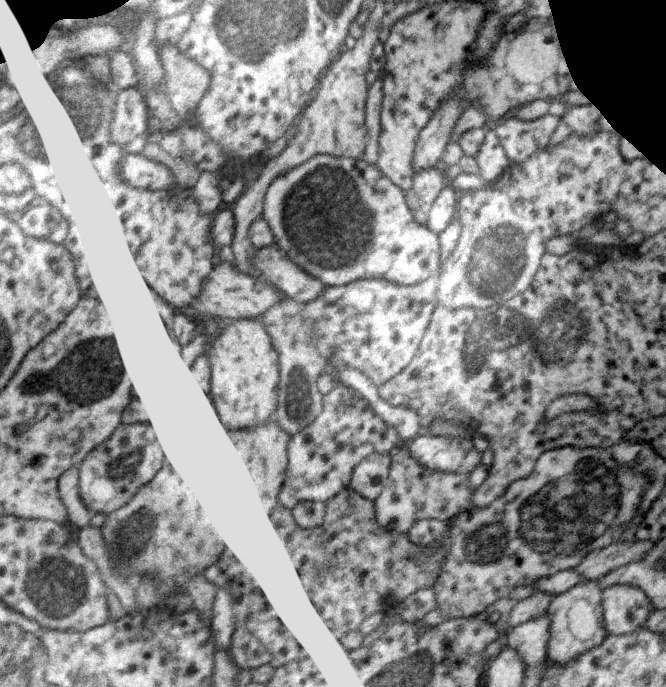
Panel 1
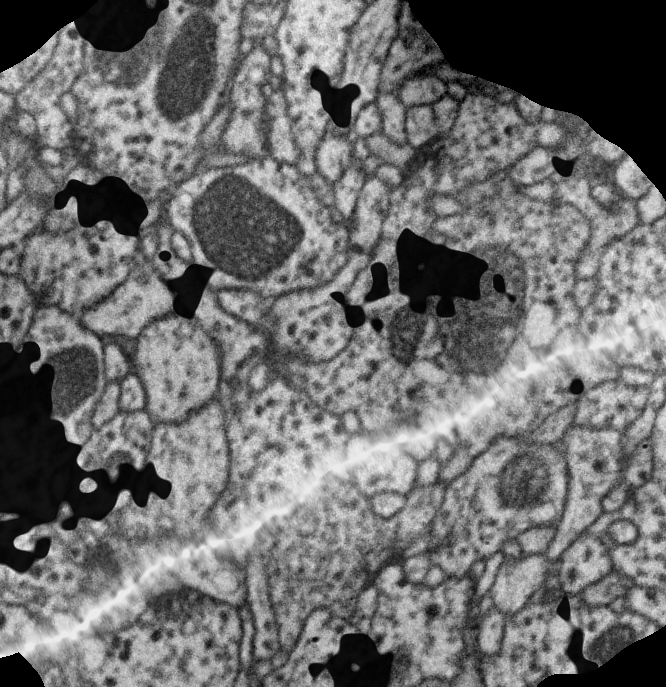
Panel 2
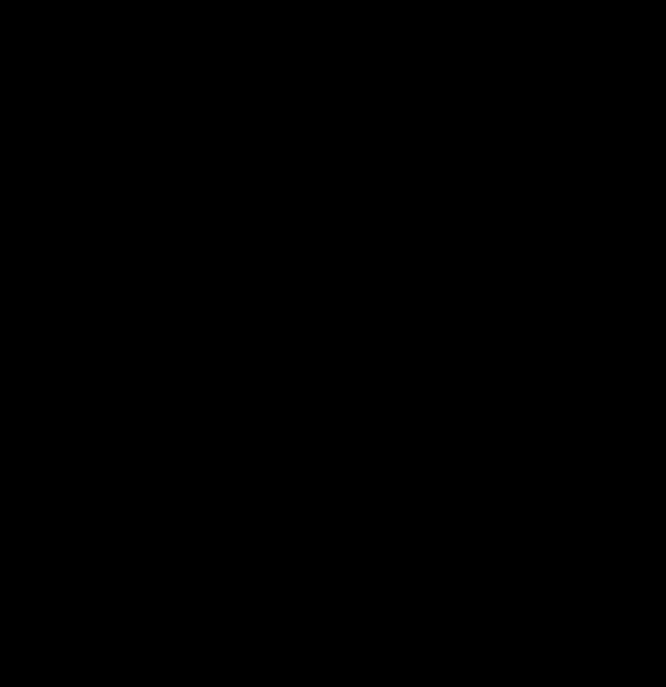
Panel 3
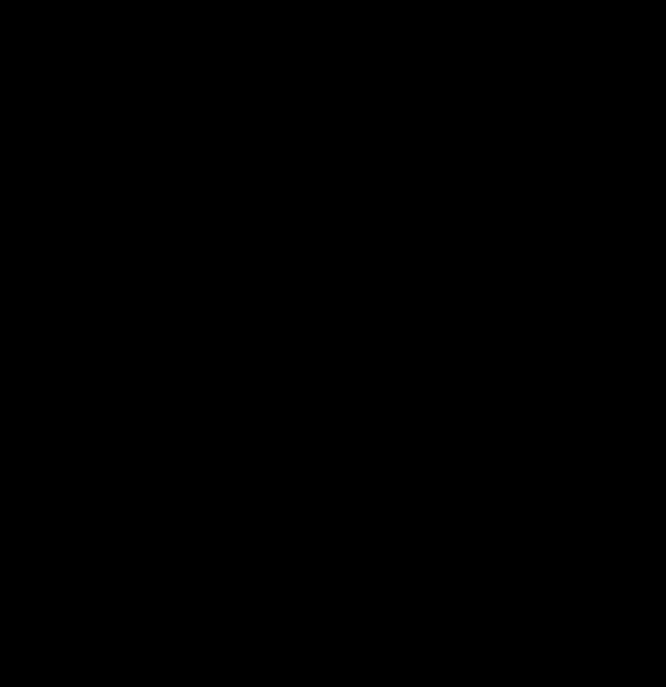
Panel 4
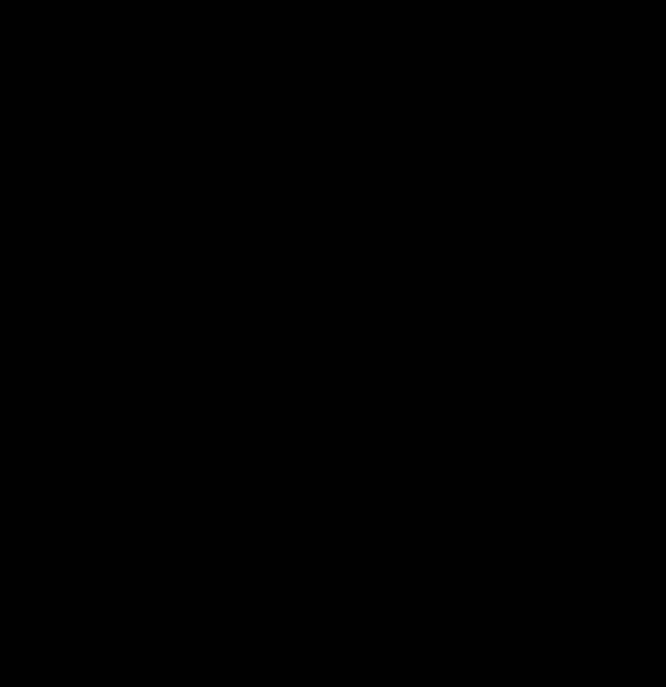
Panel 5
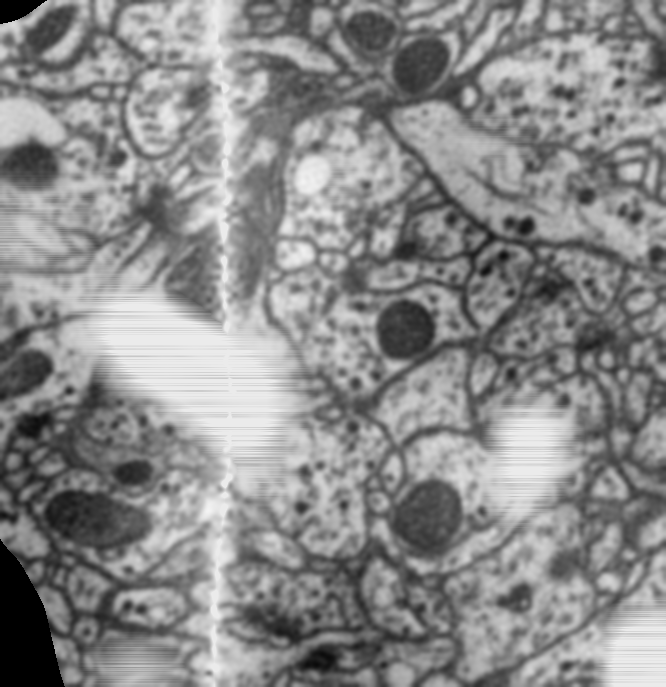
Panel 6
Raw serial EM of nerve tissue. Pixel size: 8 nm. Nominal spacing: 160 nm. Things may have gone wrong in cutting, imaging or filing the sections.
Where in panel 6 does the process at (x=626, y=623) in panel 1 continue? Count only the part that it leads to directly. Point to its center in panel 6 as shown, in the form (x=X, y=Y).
(x=71, y=159)

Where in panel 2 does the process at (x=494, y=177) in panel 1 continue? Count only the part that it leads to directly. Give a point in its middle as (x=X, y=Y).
(x=392, y=111)

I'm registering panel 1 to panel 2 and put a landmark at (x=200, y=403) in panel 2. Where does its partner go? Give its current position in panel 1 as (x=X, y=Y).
(x=266, y=389)

